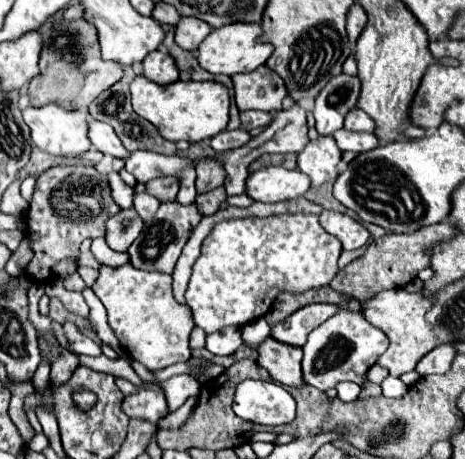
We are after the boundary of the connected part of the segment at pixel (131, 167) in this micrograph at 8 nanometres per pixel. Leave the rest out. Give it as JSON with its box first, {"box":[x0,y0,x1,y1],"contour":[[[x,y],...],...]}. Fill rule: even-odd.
{"box":[125,151,195,205],"contour":[[[135,151],[125,161],[125,169],[133,173],[139,183],[147,183],[164,174],[176,175],[180,179],[181,188],[181,198],[176,198],[176,201],[182,205],[191,205],[195,201],[195,167],[186,158],[153,151]]]}

